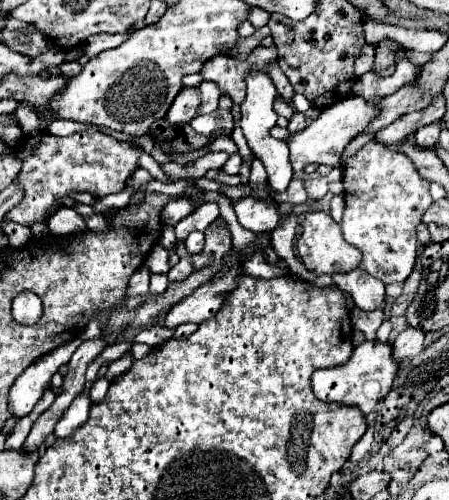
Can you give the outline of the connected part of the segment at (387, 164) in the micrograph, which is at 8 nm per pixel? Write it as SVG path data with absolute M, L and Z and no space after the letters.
M376 141L366 143L344 165L346 211L340 221L344 239L362 251L362 267L382 283L406 281L416 263L416 225L432 203L428 181L422 181L414 163L400 151Z

